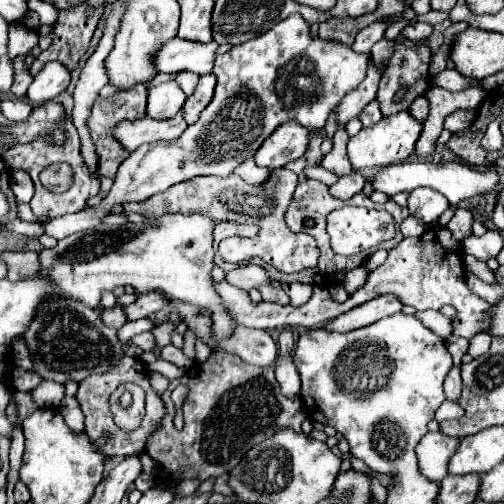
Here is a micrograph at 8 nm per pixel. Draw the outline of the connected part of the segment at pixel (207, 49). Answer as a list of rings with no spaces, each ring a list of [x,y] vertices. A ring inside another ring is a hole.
[[[172,37],[152,55],[152,61],[156,73],[192,71],[198,75],[206,75],[212,73],[212,65],[216,57],[214,51],[216,51],[214,41],[208,45],[196,45],[192,41]]]

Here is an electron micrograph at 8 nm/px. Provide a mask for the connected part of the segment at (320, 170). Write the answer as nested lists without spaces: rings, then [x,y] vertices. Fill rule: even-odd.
[[[320,165],[306,169],[306,175],[308,175],[308,177],[312,177],[312,179],[318,179],[318,181],[320,181],[320,183],[324,183],[326,187],[332,187],[332,185],[338,181],[338,177],[336,177],[334,173],[326,171],[326,169],[324,169],[324,167],[320,167]]]

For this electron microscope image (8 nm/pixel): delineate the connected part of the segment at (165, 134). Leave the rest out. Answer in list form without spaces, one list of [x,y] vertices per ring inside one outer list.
[[[178,111],[172,119],[136,119],[136,121],[122,121],[114,129],[114,137],[128,149],[134,151],[144,143],[154,143],[154,141],[174,141],[178,139],[188,123],[184,121],[182,111]]]

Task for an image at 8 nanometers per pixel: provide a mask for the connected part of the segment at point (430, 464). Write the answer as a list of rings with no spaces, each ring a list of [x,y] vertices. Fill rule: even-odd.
[[[440,431],[426,433],[416,447],[420,471],[432,481],[442,481],[448,475],[448,459],[456,453],[458,443],[458,439],[448,437]]]

